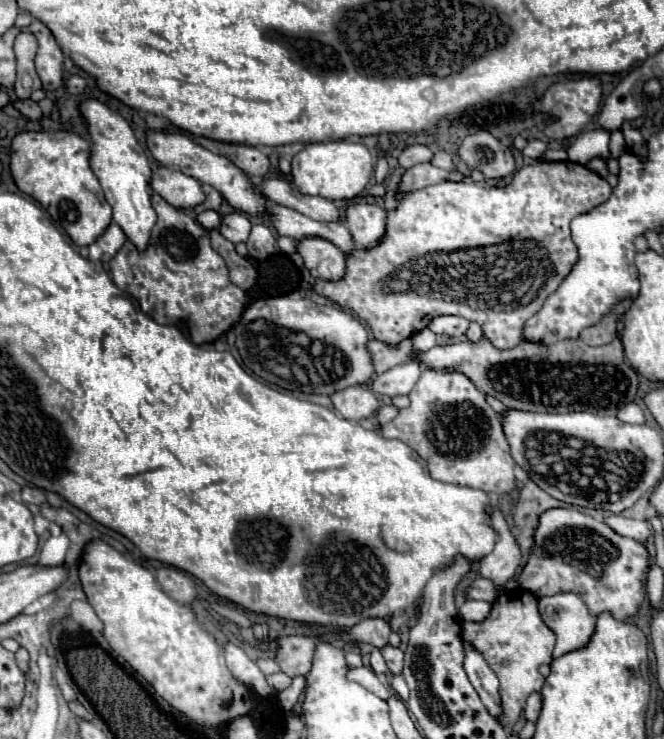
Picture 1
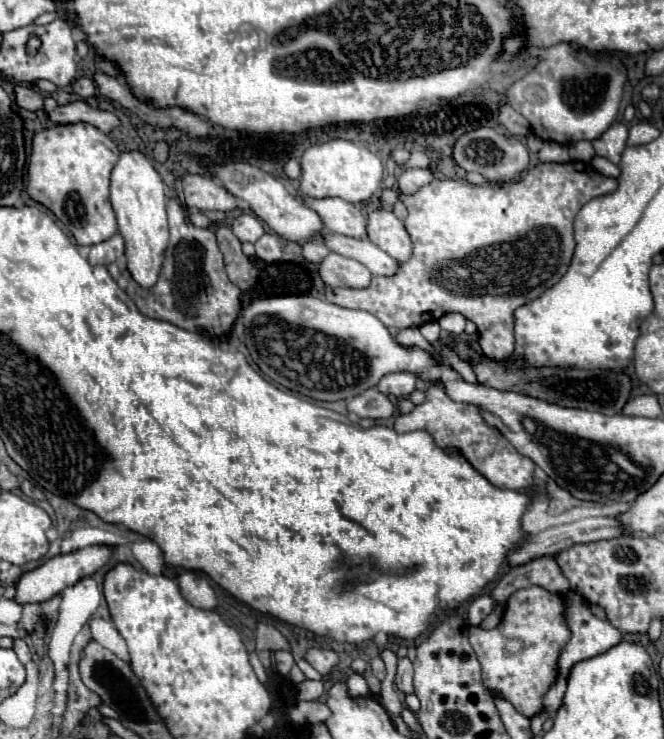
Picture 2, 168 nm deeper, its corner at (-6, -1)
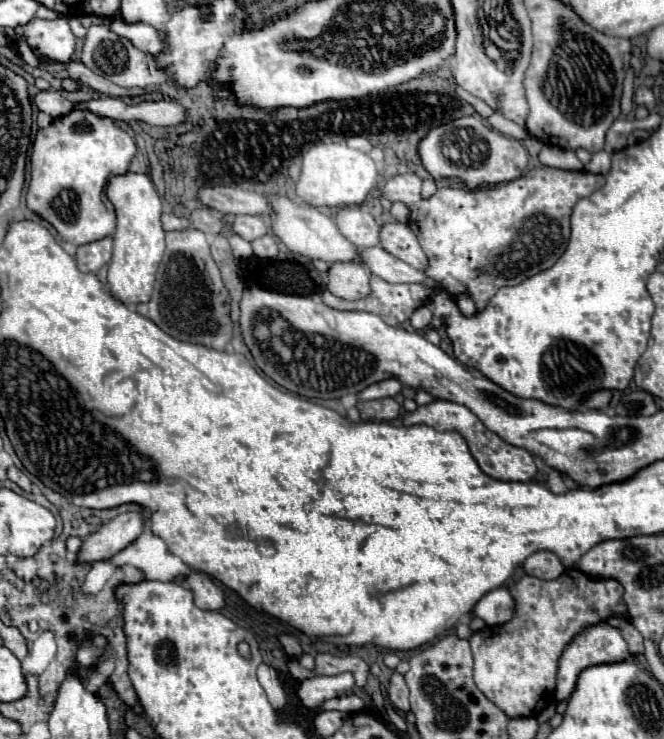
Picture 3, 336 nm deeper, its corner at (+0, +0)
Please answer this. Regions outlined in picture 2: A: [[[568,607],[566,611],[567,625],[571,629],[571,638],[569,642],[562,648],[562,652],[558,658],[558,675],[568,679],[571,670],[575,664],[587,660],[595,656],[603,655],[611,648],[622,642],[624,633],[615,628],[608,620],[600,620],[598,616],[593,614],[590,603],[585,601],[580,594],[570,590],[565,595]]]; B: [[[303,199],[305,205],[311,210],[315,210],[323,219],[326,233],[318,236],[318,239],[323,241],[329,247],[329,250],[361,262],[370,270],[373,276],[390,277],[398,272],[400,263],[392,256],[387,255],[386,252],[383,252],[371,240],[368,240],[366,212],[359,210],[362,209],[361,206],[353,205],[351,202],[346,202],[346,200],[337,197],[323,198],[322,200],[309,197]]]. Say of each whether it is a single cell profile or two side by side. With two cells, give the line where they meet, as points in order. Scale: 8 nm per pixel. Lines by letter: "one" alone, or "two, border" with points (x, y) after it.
A: one
B: two, border (326, 233), (340, 233), (358, 239), (367, 239)

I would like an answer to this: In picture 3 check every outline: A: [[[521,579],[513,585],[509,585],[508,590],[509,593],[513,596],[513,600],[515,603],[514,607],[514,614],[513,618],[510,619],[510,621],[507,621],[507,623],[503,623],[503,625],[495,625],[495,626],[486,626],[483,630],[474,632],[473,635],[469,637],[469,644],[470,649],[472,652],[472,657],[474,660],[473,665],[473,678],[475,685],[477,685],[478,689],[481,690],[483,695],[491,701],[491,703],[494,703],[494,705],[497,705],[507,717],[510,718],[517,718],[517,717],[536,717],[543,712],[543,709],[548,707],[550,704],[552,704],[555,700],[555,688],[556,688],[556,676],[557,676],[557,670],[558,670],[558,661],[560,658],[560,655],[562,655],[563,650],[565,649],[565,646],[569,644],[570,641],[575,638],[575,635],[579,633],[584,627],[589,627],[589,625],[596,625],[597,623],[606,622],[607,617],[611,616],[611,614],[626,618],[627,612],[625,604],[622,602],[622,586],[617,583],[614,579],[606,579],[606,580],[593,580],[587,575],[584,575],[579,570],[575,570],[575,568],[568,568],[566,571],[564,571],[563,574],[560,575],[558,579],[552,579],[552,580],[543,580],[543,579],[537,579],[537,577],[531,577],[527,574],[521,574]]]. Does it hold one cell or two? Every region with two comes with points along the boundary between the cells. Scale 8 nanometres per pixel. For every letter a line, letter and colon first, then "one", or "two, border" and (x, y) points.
A: one

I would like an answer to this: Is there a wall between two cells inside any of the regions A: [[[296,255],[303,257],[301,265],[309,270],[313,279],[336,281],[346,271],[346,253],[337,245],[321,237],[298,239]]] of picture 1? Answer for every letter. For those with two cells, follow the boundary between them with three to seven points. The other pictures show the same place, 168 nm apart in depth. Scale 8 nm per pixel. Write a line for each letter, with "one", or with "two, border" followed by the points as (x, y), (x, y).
A: one

